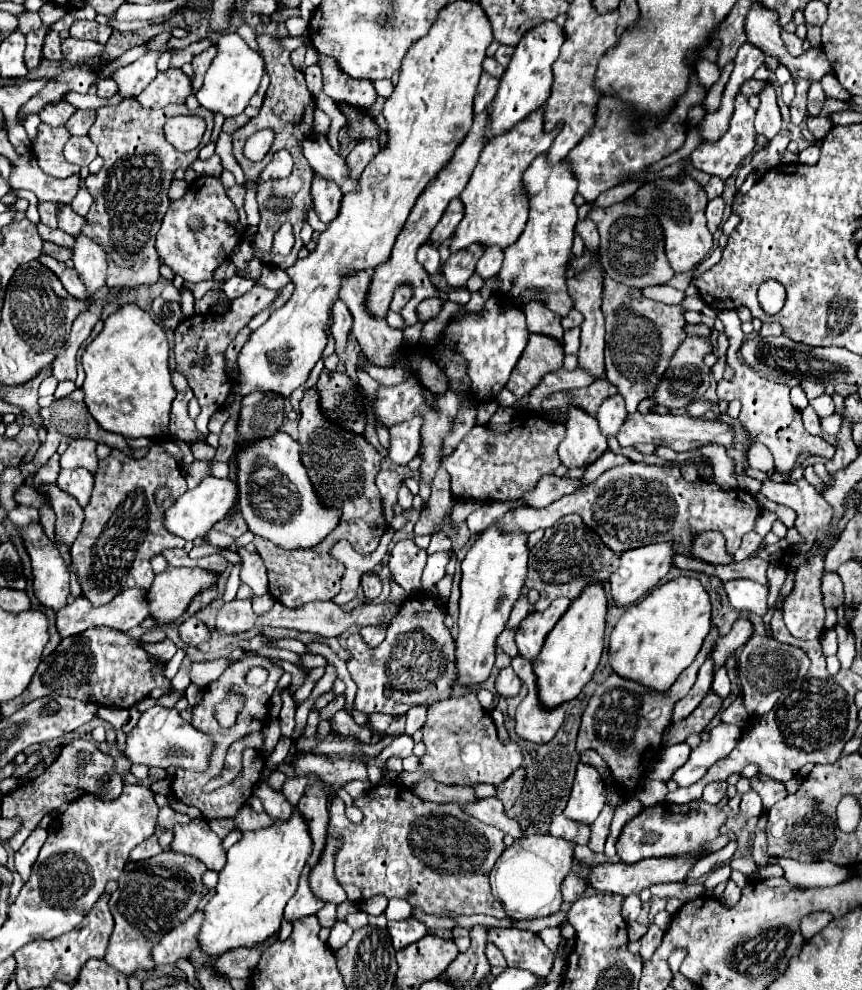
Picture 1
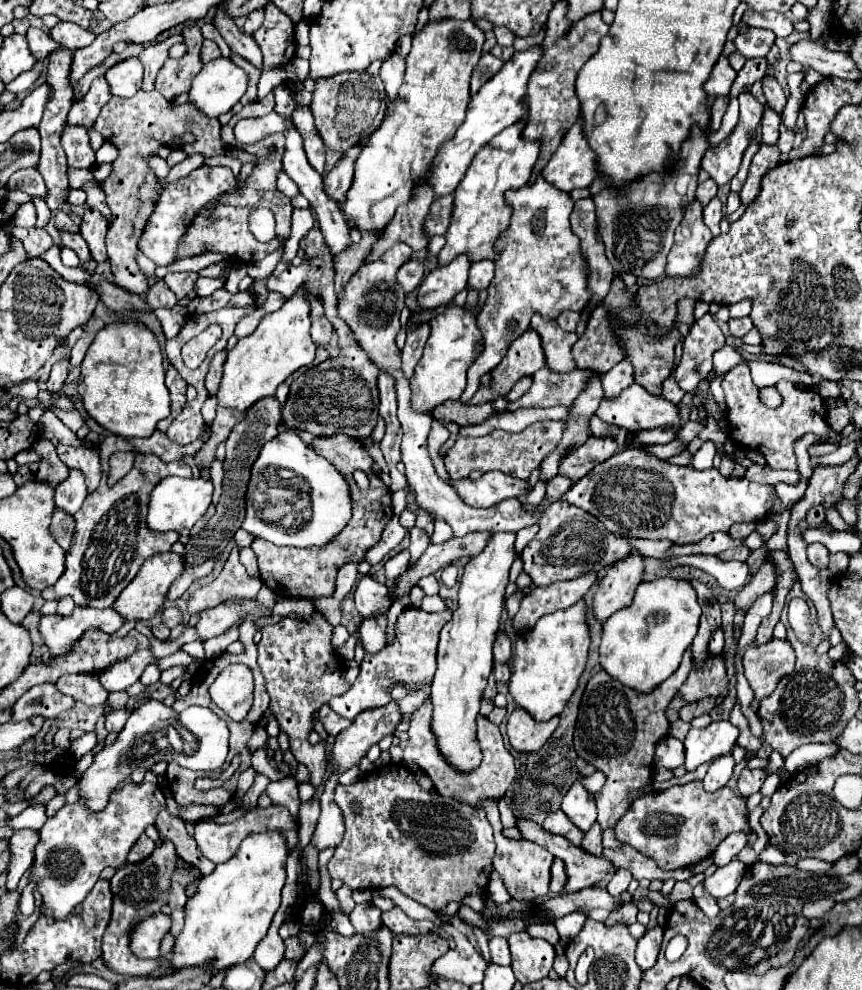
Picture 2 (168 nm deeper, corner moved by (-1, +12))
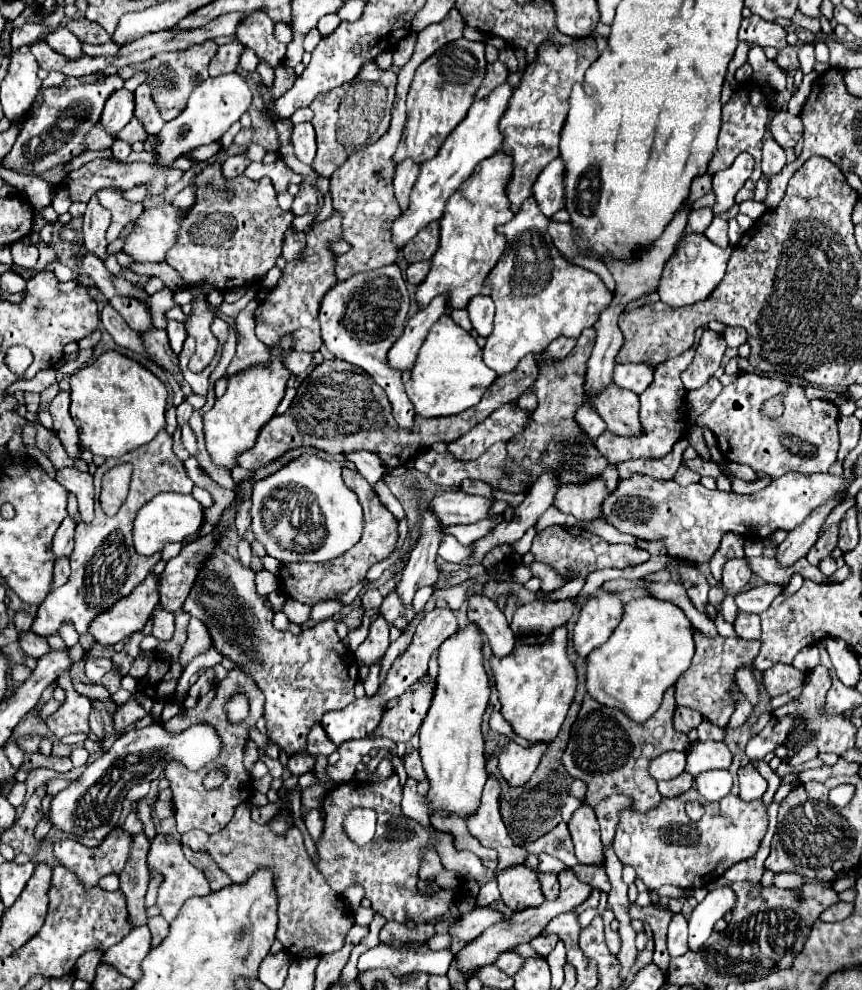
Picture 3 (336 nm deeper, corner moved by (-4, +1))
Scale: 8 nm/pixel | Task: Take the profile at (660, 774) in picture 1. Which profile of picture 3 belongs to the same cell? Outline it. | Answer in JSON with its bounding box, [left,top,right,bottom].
[649,751,685,781]

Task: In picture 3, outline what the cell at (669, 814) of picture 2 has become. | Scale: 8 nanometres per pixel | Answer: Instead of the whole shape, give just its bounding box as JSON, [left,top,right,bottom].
[613,787,767,891]

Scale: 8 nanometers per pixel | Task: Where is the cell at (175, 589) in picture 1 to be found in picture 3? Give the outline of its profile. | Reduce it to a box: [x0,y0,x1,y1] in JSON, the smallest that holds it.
[89,575,159,645]

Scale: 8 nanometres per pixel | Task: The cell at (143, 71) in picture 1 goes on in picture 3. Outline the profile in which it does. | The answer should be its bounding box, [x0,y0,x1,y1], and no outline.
[101,89,133,137]

